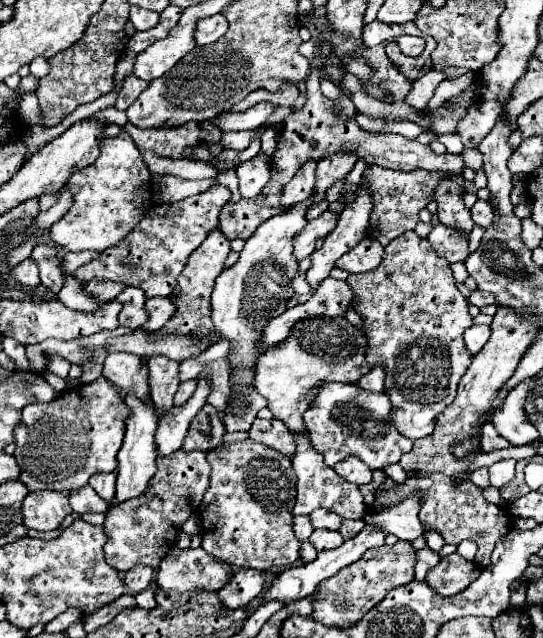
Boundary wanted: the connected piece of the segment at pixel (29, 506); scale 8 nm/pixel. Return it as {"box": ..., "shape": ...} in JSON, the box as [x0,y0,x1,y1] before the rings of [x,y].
{"box":[22,491,72,531],"shape":[[[30,491],[22,503],[22,525],[36,531],[58,529],[62,519],[72,513],[68,493],[62,491]]]}

